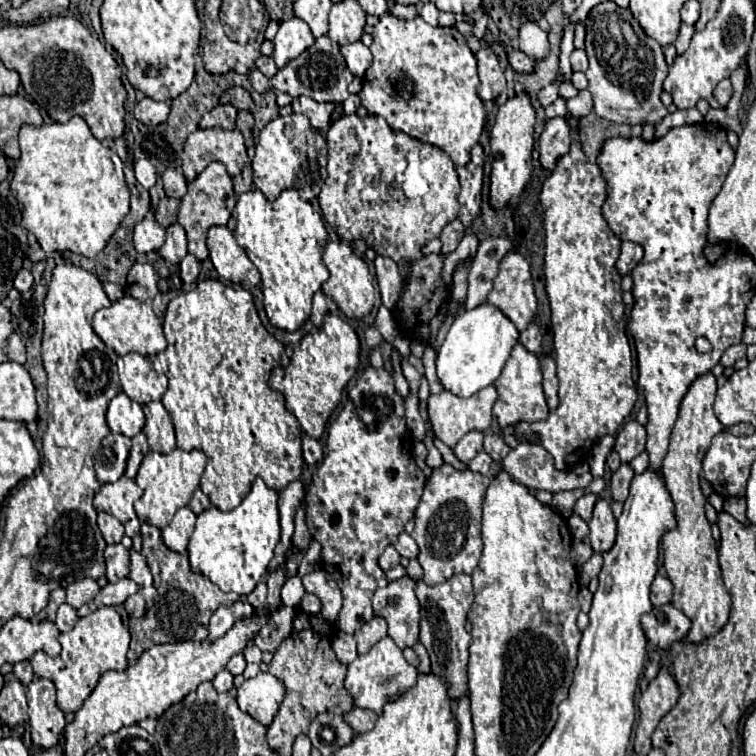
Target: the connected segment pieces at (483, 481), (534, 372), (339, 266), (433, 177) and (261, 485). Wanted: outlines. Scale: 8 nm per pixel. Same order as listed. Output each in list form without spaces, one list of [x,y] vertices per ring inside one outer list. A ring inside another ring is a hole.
[[[443,462],[427,480],[423,496],[415,512],[413,540],[419,546],[419,564],[423,566],[423,582],[429,586],[447,582],[453,574],[471,574],[481,556],[481,504],[489,478],[471,470],[457,470]]]
[[[517,342],[511,350],[511,358],[507,360],[501,376],[495,380],[495,388],[497,388],[497,402],[493,406],[493,414],[497,416],[499,424],[505,426],[513,426],[519,420],[527,420],[527,422],[537,422],[537,420],[545,420],[549,414],[543,390],[541,390],[541,366],[537,360],[537,354],[529,352],[521,342]]]
[[[331,240],[325,246],[323,252],[323,262],[327,266],[327,270],[331,272],[329,280],[323,284],[323,294],[329,296],[339,310],[347,316],[347,318],[363,318],[371,312],[373,308],[373,300],[375,300],[375,288],[373,288],[373,276],[367,268],[367,264],[353,252],[351,246],[347,246],[341,240]]]
[[[357,114],[343,116],[331,124],[327,132],[329,162],[327,180],[319,194],[319,206],[325,220],[343,240],[365,240],[377,254],[389,256],[395,262],[419,260],[421,246],[437,238],[445,224],[455,220],[459,212],[459,180],[451,158],[437,146],[415,140],[403,132],[391,132],[379,116],[359,118]]]
[[[255,478],[251,492],[241,506],[223,512],[215,506],[197,516],[195,532],[189,538],[189,562],[223,592],[247,596],[259,582],[267,578],[267,566],[273,560],[273,550],[281,540],[277,490],[269,488],[261,478]]]

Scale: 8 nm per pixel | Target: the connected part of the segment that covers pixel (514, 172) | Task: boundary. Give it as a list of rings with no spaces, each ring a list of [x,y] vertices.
[[[519,92],[517,96],[509,98],[503,106],[499,106],[497,120],[491,128],[491,204],[501,208],[513,196],[521,194],[523,186],[529,182],[533,166],[531,166],[531,152],[533,152],[533,128],[535,128],[535,108],[527,92]]]

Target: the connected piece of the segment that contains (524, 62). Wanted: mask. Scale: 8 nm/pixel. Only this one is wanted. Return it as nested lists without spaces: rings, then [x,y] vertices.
[[[507,48],[507,54],[509,54],[509,64],[513,70],[517,70],[517,72],[531,72],[533,70],[535,62],[529,56],[525,56],[523,52],[519,52],[515,48]]]

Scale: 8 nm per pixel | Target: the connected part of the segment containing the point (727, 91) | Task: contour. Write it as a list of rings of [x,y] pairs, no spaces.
[[[725,78],[725,80],[721,80],[721,82],[717,84],[713,96],[717,98],[717,102],[719,102],[721,106],[727,106],[727,102],[731,100],[731,92],[733,92],[733,86],[731,86],[729,78]]]

